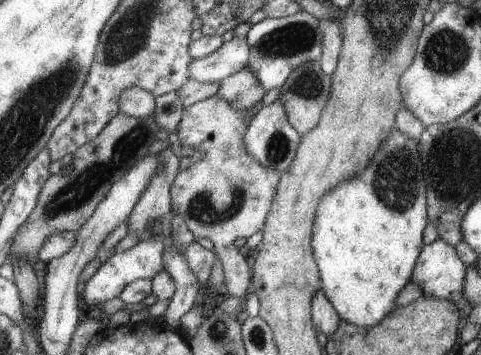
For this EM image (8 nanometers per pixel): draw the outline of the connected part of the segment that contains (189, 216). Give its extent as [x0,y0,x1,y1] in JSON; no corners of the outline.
[170,94,281,299]

